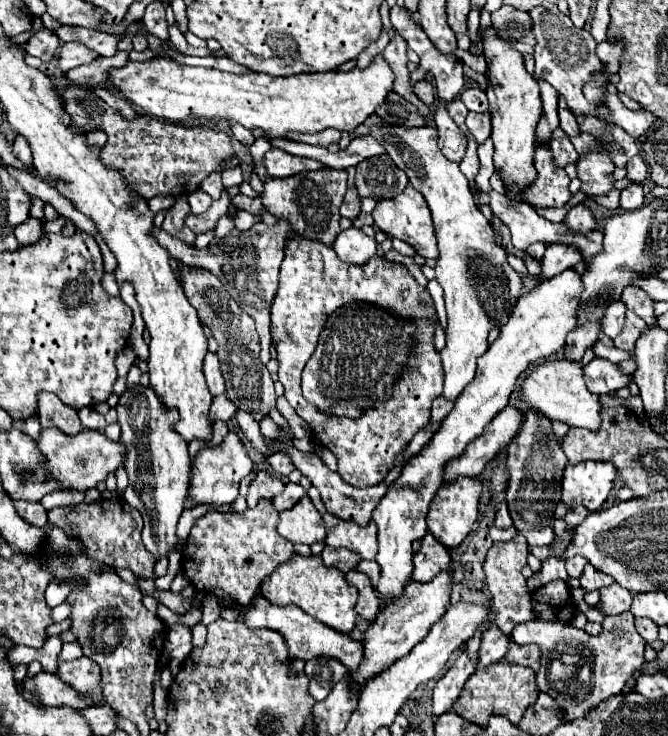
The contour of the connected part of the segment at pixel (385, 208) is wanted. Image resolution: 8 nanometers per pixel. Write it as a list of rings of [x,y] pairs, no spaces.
[[[408,185],[406,191],[402,191],[400,195],[396,195],[396,199],[392,199],[392,201],[386,199],[384,203],[378,203],[372,217],[382,231],[388,231],[392,237],[398,237],[398,239],[410,243],[418,255],[422,255],[426,259],[438,259],[436,235],[434,235],[434,225],[432,225],[428,205],[424,203],[424,197],[420,195],[420,191],[416,191],[412,185]]]

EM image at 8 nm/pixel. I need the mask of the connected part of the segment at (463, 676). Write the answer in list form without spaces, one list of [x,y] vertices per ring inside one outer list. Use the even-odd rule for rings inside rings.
[[[464,647],[462,653],[458,655],[456,663],[448,669],[448,673],[442,679],[438,679],[438,683],[434,687],[434,697],[432,697],[434,717],[438,717],[438,715],[442,715],[442,713],[452,709],[452,705],[458,699],[464,683],[476,671],[476,667],[478,667],[478,659],[476,657],[468,657],[466,647]]]

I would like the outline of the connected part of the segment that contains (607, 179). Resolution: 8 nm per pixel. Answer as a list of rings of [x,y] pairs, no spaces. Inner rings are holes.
[[[604,143],[600,145],[602,145],[602,151],[590,151],[578,159],[578,177],[582,181],[582,191],[586,191],[590,197],[606,195],[614,187],[614,177],[612,177],[614,163],[608,159],[608,151],[604,151]]]

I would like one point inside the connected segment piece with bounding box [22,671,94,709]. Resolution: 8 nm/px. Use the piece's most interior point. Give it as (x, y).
(51, 690)

